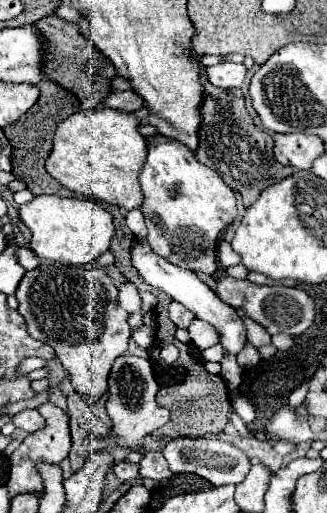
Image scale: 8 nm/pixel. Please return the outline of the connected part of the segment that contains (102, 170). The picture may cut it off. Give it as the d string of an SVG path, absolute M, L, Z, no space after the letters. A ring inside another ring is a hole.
M104 107L78 111L58 125L52 153L46 159L46 171L78 195L130 211L142 205L138 173L146 151L146 139L138 133L138 119L132 113Z

